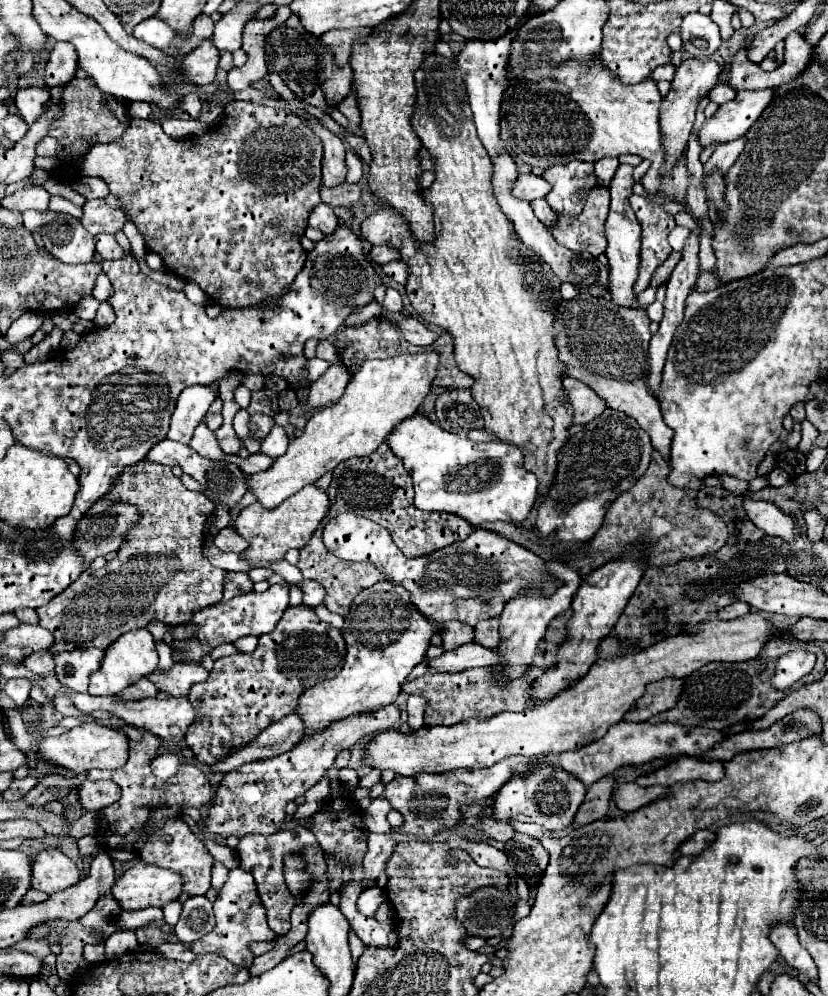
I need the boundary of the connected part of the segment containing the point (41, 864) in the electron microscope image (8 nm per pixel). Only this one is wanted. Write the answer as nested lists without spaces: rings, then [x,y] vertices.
[[[44,850],[34,854],[32,860],[32,888],[46,894],[60,892],[80,882],[76,864],[60,850]]]

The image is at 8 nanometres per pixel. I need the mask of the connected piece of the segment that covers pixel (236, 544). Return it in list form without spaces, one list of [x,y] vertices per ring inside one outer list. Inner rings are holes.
[[[222,528],[216,536],[214,536],[214,544],[222,550],[222,552],[238,552],[242,554],[248,548],[248,540],[244,540],[236,530],[232,528]]]

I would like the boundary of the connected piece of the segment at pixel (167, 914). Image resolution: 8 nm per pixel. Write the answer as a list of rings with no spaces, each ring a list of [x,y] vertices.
[[[180,902],[168,904],[168,906],[162,910],[162,912],[164,912],[164,922],[170,924],[170,926],[176,926],[178,916],[180,916],[180,910],[182,910],[182,904],[180,904]]]

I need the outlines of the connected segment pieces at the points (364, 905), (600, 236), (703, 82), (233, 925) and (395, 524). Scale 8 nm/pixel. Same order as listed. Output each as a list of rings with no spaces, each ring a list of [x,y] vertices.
[[[374,886],[374,888],[368,888],[368,890],[364,890],[360,894],[360,898],[358,898],[358,910],[362,914],[366,914],[366,916],[374,916],[382,902],[386,902],[386,894],[384,894],[382,888]]]
[[[594,186],[588,190],[584,208],[578,216],[562,216],[554,226],[550,226],[550,234],[554,240],[576,252],[590,252],[592,256],[604,254],[606,236],[604,236],[604,220],[608,216],[610,206],[610,190],[606,186]]]
[[[688,58],[682,60],[680,66],[676,66],[676,74],[672,78],[672,88],[670,92],[662,98],[660,106],[660,128],[664,128],[664,148],[668,148],[668,160],[680,152],[680,148],[686,148],[692,124],[694,124],[694,114],[704,96],[718,84],[720,74],[724,74],[726,68],[718,64],[716,60],[698,60],[698,58]]]
[[[234,868],[228,872],[228,880],[224,882],[224,886],[218,892],[218,898],[214,900],[214,916],[216,916],[214,930],[190,944],[190,950],[194,954],[216,952],[216,954],[222,954],[224,958],[228,958],[236,966],[250,968],[250,964],[254,960],[250,944],[258,942],[258,940],[274,940],[276,938],[276,934],[268,928],[266,912],[258,900],[254,878],[250,876],[250,872],[244,872],[242,868]]]
[[[382,442],[376,452],[362,458],[348,458],[334,468],[334,478],[328,488],[330,512],[328,520],[342,514],[362,514],[364,518],[382,524],[390,534],[396,546],[408,558],[428,556],[434,550],[446,548],[454,542],[462,542],[472,534],[472,524],[456,514],[448,512],[422,512],[414,506],[412,478],[408,476],[402,460],[388,448],[388,442]]]

